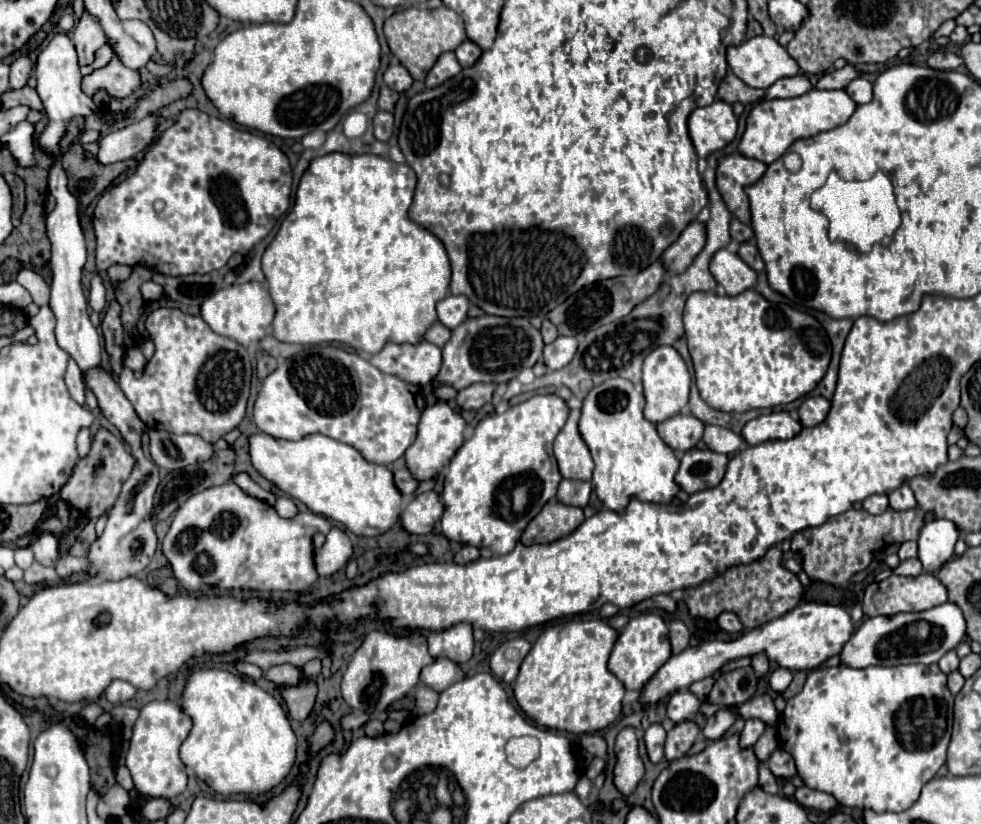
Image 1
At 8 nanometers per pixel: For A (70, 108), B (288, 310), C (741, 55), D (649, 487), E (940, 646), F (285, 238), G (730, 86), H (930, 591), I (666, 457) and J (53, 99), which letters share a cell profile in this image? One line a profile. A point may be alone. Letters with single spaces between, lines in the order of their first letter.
A J
B F
C
D I
E
G
H

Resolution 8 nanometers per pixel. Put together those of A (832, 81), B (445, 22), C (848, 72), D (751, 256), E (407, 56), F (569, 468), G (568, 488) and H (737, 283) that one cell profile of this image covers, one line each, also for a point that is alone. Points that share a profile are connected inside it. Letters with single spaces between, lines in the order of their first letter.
A C
B E
D
F
G
H

